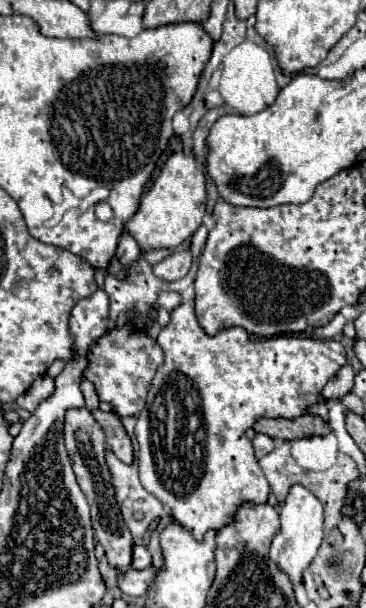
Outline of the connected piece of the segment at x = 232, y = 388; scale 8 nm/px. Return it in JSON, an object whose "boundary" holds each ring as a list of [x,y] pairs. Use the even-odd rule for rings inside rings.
{"boundary":[[[189,302],[177,306],[171,312],[171,320],[161,330],[157,342],[165,352],[165,362],[161,364],[161,368],[157,370],[157,374],[153,378],[151,390],[147,394],[147,406],[137,416],[137,426],[135,426],[135,436],[139,442],[139,480],[147,492],[151,492],[155,498],[159,498],[165,506],[171,508],[171,514],[175,516],[175,520],[179,520],[197,540],[201,540],[205,536],[207,528],[217,530],[223,524],[227,524],[239,504],[243,504],[243,502],[257,502],[257,504],[267,502],[269,484],[267,484],[263,470],[257,464],[255,452],[251,448],[249,438],[245,436],[245,430],[251,428],[259,418],[297,418],[297,416],[307,414],[307,408],[313,406],[315,402],[317,404],[325,402],[325,398],[321,396],[321,390],[329,382],[329,378],[335,376],[335,372],[345,364],[345,348],[337,340],[315,340],[315,338],[299,338],[299,336],[271,336],[271,338],[257,338],[255,336],[253,338],[241,326],[229,326],[229,328],[223,328],[221,332],[217,332],[215,336],[209,336],[199,326],[193,304],[189,304]]]}

